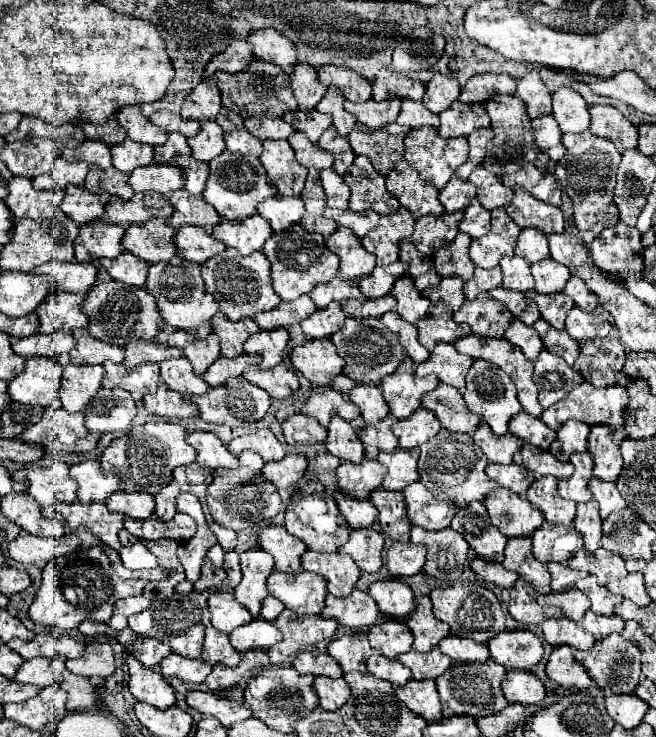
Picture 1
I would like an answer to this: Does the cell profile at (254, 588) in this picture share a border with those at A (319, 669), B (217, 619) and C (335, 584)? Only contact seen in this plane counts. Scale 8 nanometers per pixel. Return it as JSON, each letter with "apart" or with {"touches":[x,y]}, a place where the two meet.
{"A":"apart","B":{"touches":[242,605]},"C":"apart"}

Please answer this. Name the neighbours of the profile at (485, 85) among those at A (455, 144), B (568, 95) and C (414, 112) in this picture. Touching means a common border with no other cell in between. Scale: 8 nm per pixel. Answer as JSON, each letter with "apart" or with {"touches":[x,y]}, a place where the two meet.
{"A":"apart","B":"apart","C":"apart"}

